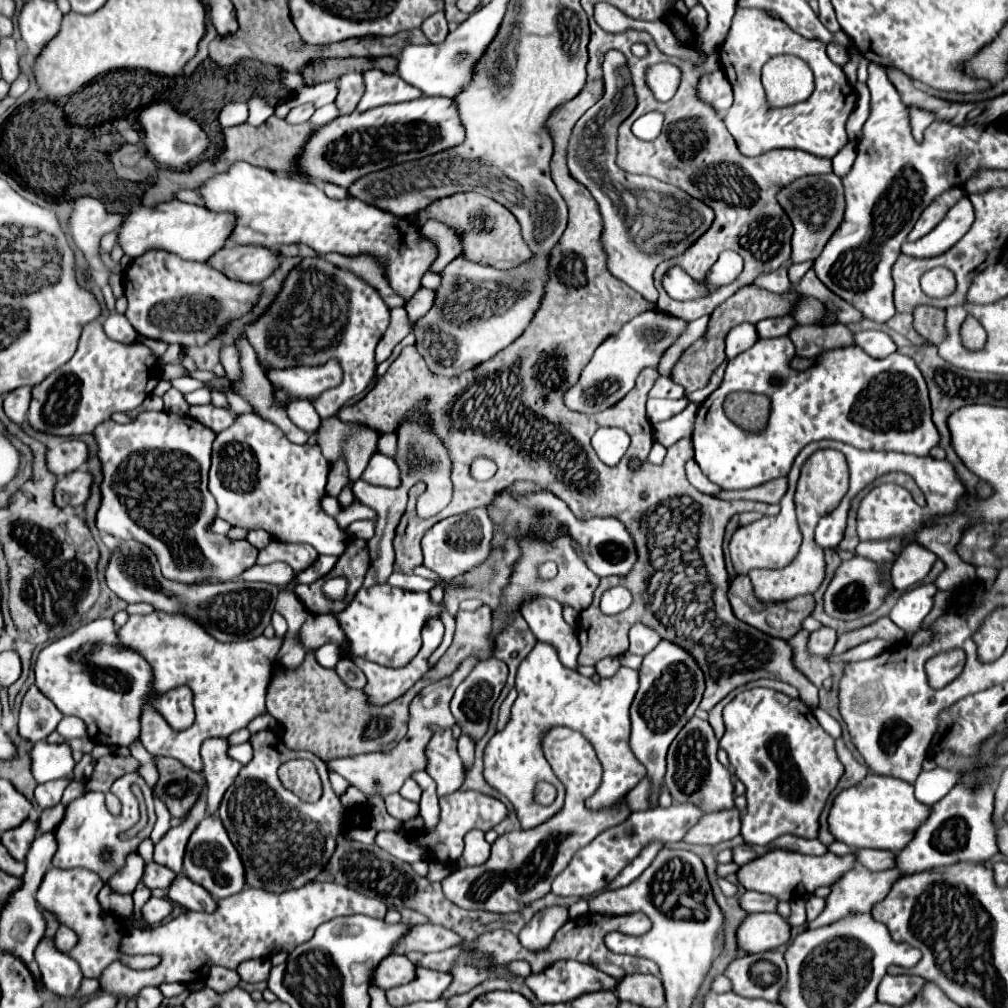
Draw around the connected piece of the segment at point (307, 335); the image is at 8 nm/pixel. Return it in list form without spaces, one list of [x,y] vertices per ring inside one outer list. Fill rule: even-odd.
[[[317,256],[303,258],[289,274],[269,312],[247,326],[247,340],[257,352],[257,358],[273,368],[317,366],[329,358],[337,358],[343,368],[343,382],[313,402],[321,420],[327,420],[369,386],[377,366],[375,346],[387,324],[389,308],[369,284],[355,274],[325,262],[323,256]]]

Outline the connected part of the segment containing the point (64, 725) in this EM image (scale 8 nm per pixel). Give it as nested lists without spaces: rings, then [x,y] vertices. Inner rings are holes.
[[[69,716],[63,718],[63,722],[57,726],[57,732],[59,732],[65,740],[73,740],[73,738],[83,738],[83,736],[87,736],[85,722],[81,722],[81,718],[69,718]]]

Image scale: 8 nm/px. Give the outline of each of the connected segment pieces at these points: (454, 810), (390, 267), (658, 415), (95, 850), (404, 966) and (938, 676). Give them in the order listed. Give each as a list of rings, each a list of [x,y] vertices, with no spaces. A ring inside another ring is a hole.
[[[457,790],[453,794],[439,798],[439,804],[441,804],[441,822],[437,824],[437,828],[419,832],[419,836],[415,836],[415,840],[417,840],[417,844],[421,844],[427,850],[431,860],[439,860],[443,864],[457,862],[457,858],[463,852],[463,836],[471,828],[479,828],[479,830],[487,832],[507,816],[507,806],[501,800],[481,794],[481,792]]]
[[[247,162],[233,164],[227,172],[213,176],[199,188],[209,210],[227,210],[237,214],[237,226],[231,234],[235,244],[261,244],[281,248],[283,244],[307,244],[319,254],[337,252],[343,256],[373,256],[383,268],[389,286],[409,302],[421,288],[423,274],[437,258],[437,246],[419,234],[409,218],[397,218],[359,198],[329,198],[319,186],[291,176],[277,174]]]
[[[651,398],[647,402],[647,418],[651,424],[669,420],[671,416],[679,414],[687,404],[689,402],[685,398],[681,398],[681,400],[655,400],[655,398]]]
[[[133,772],[133,774],[123,774],[121,778],[117,778],[111,786],[111,792],[123,802],[127,802],[127,794],[129,792],[129,786],[137,782],[143,790],[143,796],[145,796],[145,802],[147,802],[147,810],[149,810],[149,824],[145,830],[141,830],[135,838],[129,838],[129,840],[121,840],[119,834],[129,830],[133,824],[125,822],[121,824],[121,816],[115,818],[109,814],[107,806],[105,806],[105,796],[101,792],[83,792],[79,798],[75,798],[67,808],[65,808],[65,816],[61,820],[61,824],[55,828],[55,838],[57,838],[57,852],[53,856],[53,866],[57,868],[87,868],[87,870],[93,870],[95,874],[99,874],[99,878],[109,884],[109,878],[113,874],[117,874],[117,870],[121,870],[121,866],[125,866],[125,858],[139,848],[139,844],[149,838],[153,826],[155,826],[155,808],[153,808],[153,796],[151,796],[151,790],[147,786],[147,782],[143,780],[143,776],[139,772]],[[103,848],[113,848],[113,856],[111,856],[111,864],[105,864],[99,854]]]
[[[387,956],[373,972],[375,984],[383,990],[401,986],[405,982],[411,982],[413,978],[417,978],[417,966],[411,964],[407,956]]]
[[[951,650],[951,652],[945,652],[945,654],[931,658],[925,664],[930,686],[933,689],[941,689],[943,686],[947,686],[953,678],[959,676],[963,664],[965,664],[965,652],[963,650]]]

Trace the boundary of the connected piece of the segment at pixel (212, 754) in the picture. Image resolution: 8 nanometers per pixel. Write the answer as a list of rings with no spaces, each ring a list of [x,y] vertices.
[[[209,738],[203,742],[201,758],[203,758],[203,774],[209,782],[207,792],[207,810],[215,814],[225,790],[235,782],[241,762],[233,760],[229,754],[229,740],[227,738]]]

